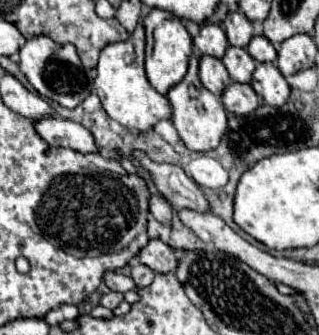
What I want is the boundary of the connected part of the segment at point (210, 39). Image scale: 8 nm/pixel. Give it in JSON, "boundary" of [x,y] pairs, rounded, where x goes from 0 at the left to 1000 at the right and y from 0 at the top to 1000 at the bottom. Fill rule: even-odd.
{"boundary":[[[633,72],[627,101],[608,113],[608,137],[627,149],[627,161],[652,161],[671,173],[696,173],[696,155],[708,155],[708,101],[677,72]]]}

